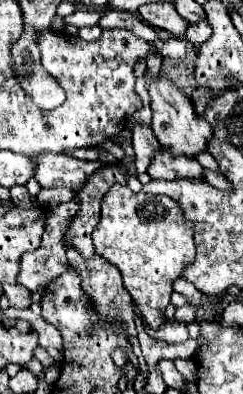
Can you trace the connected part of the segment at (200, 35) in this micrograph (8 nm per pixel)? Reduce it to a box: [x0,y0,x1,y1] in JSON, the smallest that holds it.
[186,19,212,49]

